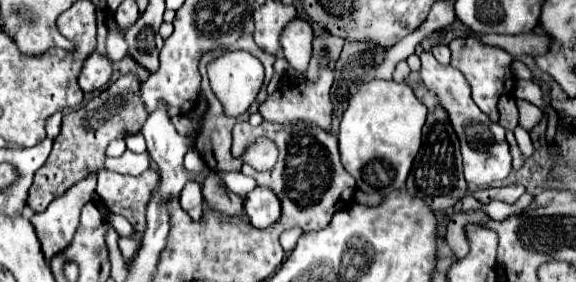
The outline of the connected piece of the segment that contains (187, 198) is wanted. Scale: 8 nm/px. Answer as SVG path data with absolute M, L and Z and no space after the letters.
M189 181L183 191L181 191L181 207L193 221L201 219L203 215L203 195L201 195L201 185L195 181Z

